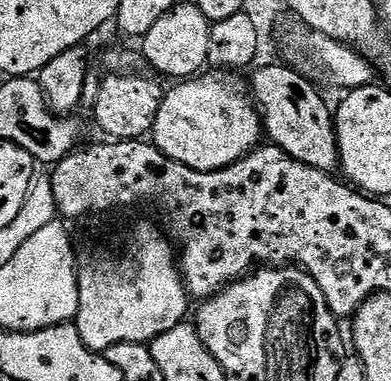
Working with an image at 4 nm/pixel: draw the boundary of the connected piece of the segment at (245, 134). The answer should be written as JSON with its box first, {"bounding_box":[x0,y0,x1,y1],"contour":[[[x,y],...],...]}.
{"bounding_box":[152,77,263,171],"contour":[[[191,77],[185,81],[175,82],[171,86],[174,88],[163,94],[162,104],[154,122],[152,142],[172,161],[188,165],[188,169],[219,171],[240,161],[263,142],[262,116],[258,114],[251,96],[245,90],[237,91],[232,84],[225,83],[222,79],[202,78]]]}

